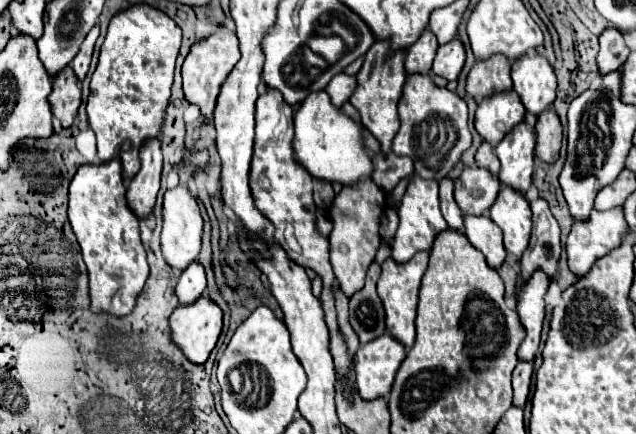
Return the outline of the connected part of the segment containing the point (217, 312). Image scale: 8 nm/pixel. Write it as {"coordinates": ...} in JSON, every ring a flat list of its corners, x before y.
{"coordinates":[[202,296,192,306,178,306,168,326,174,346,178,346,190,362,204,364,220,336,222,310]]}

